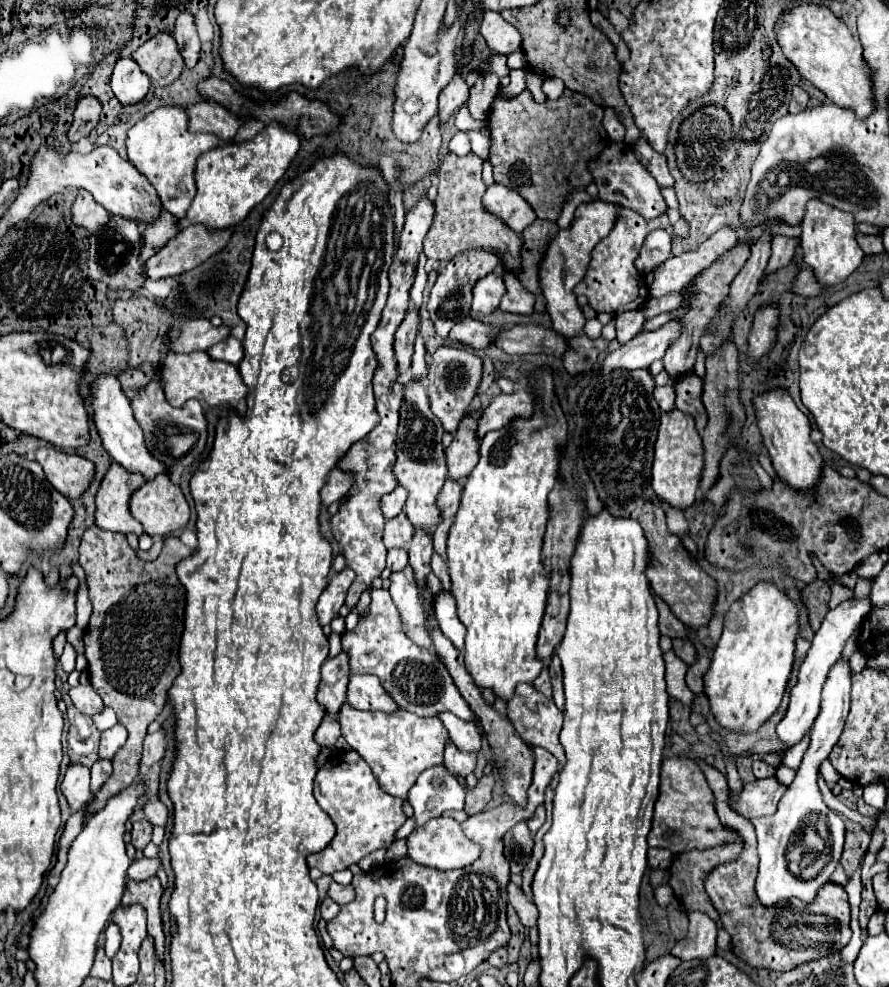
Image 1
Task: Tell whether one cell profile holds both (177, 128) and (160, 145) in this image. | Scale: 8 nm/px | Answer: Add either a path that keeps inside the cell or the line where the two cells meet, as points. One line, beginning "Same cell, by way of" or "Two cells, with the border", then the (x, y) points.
Same cell, by way of (168, 137)

